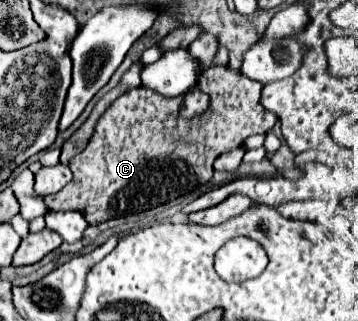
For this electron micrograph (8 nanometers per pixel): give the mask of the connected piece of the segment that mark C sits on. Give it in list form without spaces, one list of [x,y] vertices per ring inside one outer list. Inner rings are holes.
[[[212,65],[202,73],[198,81],[200,89],[210,95],[210,109],[204,115],[188,121],[178,117],[178,103],[182,97],[166,99],[146,87],[136,87],[118,97],[110,105],[110,109],[100,117],[88,147],[80,155],[72,157],[72,161],[68,163],[74,173],[74,179],[58,193],[46,195],[46,207],[50,211],[80,211],[84,213],[84,219],[90,225],[98,225],[102,221],[124,217],[130,213],[142,213],[146,209],[168,203],[180,195],[186,195],[188,191],[206,183],[214,173],[212,163],[216,157],[240,147],[250,135],[270,131],[276,123],[276,115],[260,105],[262,85],[246,79],[242,73],[234,73],[228,67]]]

